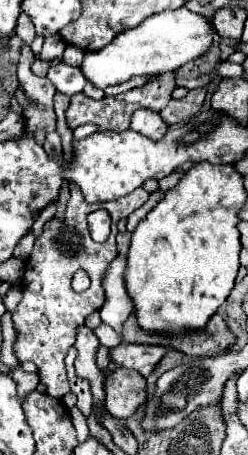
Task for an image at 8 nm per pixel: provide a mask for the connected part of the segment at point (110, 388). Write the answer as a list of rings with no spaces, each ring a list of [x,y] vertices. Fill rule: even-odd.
[[[117,368],[105,378],[105,404],[111,416],[129,418],[145,398],[145,378],[139,372]]]

